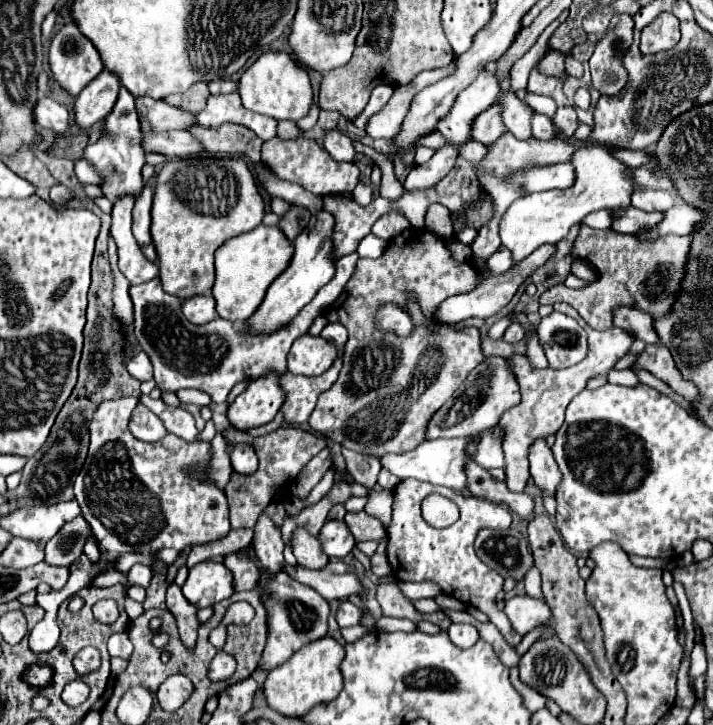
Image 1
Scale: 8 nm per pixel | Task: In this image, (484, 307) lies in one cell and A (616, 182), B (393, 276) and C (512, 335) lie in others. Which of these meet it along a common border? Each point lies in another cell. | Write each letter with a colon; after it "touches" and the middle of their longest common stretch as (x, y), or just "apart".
A: touches (532, 252)
B: touches (443, 301)
C: apart

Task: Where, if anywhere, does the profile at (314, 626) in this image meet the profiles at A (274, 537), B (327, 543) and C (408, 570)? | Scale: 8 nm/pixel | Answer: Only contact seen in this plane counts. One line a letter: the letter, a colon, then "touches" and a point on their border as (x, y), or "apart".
A: touches (275, 574)
B: apart
C: apart

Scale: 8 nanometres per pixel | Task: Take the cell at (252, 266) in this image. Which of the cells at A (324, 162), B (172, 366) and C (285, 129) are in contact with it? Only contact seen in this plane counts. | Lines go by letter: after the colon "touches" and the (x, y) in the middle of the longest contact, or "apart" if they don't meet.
A: apart
B: touches (230, 321)
C: apart

